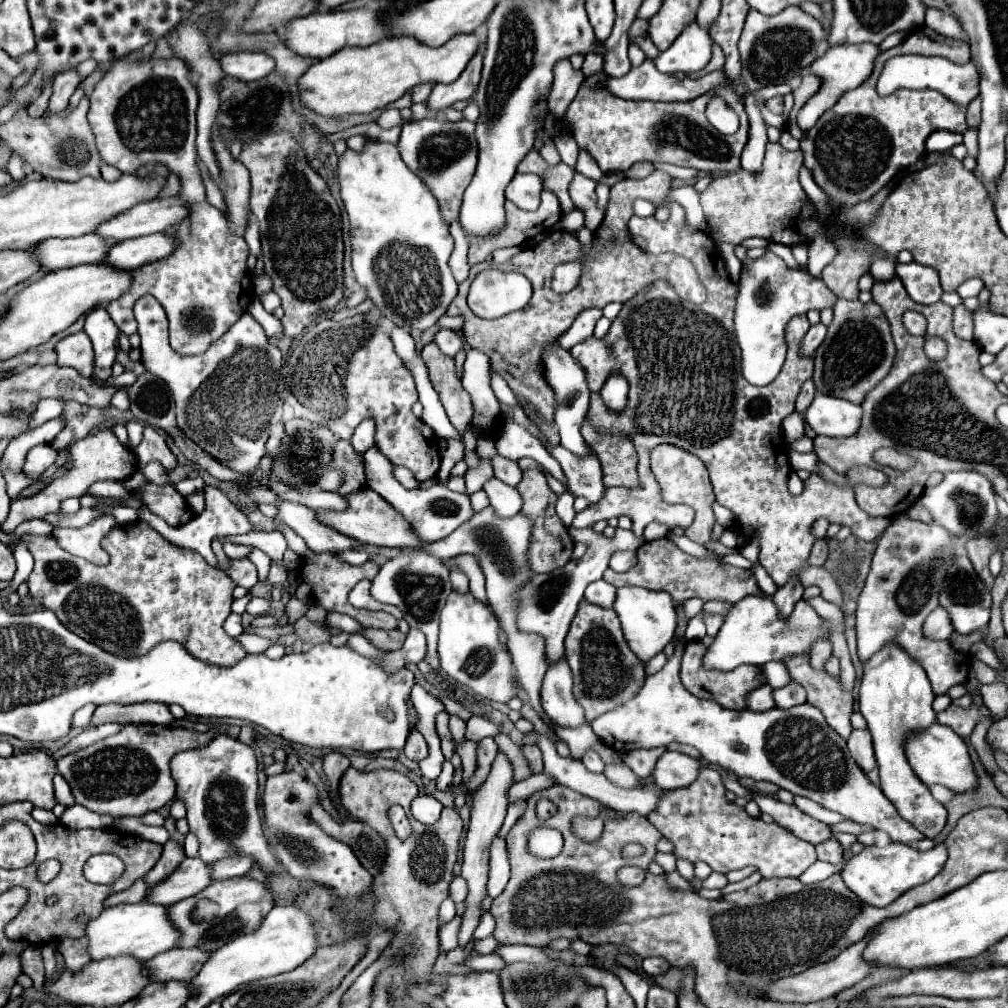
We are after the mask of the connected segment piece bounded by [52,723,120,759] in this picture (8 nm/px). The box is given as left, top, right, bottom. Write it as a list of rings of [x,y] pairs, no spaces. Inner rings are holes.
[[[106,723],[106,725],[98,725],[98,727],[88,727],[88,729],[84,729],[78,737],[74,737],[68,745],[64,745],[62,749],[58,749],[52,757],[56,759],[58,755],[66,755],[66,753],[70,753],[72,749],[76,751],[76,749],[80,749],[80,747],[86,747],[86,745],[90,745],[92,741],[98,741],[98,739],[104,739],[104,737],[108,737],[108,735],[114,735],[116,731],[120,731],[120,725],[118,725],[118,723]]]

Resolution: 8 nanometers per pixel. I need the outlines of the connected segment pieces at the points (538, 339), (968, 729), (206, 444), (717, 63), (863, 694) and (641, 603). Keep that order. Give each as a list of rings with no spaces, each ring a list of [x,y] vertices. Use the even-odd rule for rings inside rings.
[[[656,169],[646,179],[622,179],[622,181],[618,181],[616,185],[610,187],[610,199],[608,199],[602,225],[598,227],[598,237],[592,239],[590,251],[584,251],[580,241],[572,233],[554,231],[554,233],[550,233],[550,237],[546,237],[534,249],[520,251],[518,255],[508,259],[504,265],[494,265],[492,261],[482,261],[482,263],[474,265],[470,269],[470,277],[464,283],[460,283],[460,291],[458,291],[456,299],[450,303],[450,307],[446,311],[452,317],[454,315],[464,317],[464,325],[462,325],[464,341],[472,349],[478,349],[478,351],[482,351],[490,357],[492,369],[498,375],[502,375],[502,379],[508,383],[508,387],[512,389],[512,393],[516,397],[522,397],[528,403],[524,407],[524,413],[530,417],[530,421],[534,421],[534,425],[538,425],[538,431],[544,435],[544,439],[552,447],[560,443],[560,435],[558,435],[558,427],[554,425],[556,401],[554,401],[554,393],[552,393],[552,389],[550,389],[550,385],[544,377],[542,353],[566,329],[570,329],[572,321],[576,319],[576,315],[580,311],[584,311],[588,307],[602,309],[604,305],[614,303],[614,301],[616,303],[626,303],[640,289],[644,289],[646,285],[650,285],[656,279],[670,281],[670,285],[676,289],[676,293],[682,299],[694,299],[694,303],[704,303],[706,301],[706,289],[704,289],[704,285],[702,285],[702,281],[700,281],[700,277],[698,277],[698,273],[696,273],[690,259],[686,259],[682,255],[674,255],[674,253],[652,255],[652,253],[642,251],[630,239],[628,221],[634,215],[634,211],[632,211],[634,201],[636,199],[666,201],[668,193],[670,193],[670,181],[672,181],[672,177],[664,171],[660,171],[660,169]],[[580,259],[582,259],[582,279],[580,279],[580,283],[564,295],[554,293],[552,287],[550,287],[554,267],[560,265],[560,263],[570,263],[570,261],[580,261]],[[494,267],[518,271],[518,273],[530,277],[534,293],[532,293],[530,303],[522,311],[508,313],[500,319],[480,319],[466,305],[468,287],[480,271],[494,269]]]
[[[952,703],[946,711],[938,713],[938,723],[952,727],[960,737],[968,737],[982,719],[992,719],[994,721],[994,715],[982,703],[980,705],[970,705],[968,709]]]
[[[142,297],[134,305],[134,315],[138,321],[138,333],[142,339],[142,365],[168,383],[174,403],[176,403],[176,423],[178,427],[206,453],[210,453],[216,461],[222,461],[228,469],[234,469],[244,479],[236,481],[236,485],[248,485],[248,479],[258,469],[260,459],[264,457],[264,445],[270,435],[270,427],[282,419],[282,401],[284,401],[284,381],[280,375],[282,369],[282,355],[276,345],[268,343],[268,337],[260,323],[250,315],[244,313],[232,329],[226,331],[206,353],[182,357],[174,353],[170,347],[168,320],[162,305],[154,297]]]
[[[714,43],[714,45],[712,45],[712,59],[710,59],[710,63],[708,63],[702,71],[698,71],[698,73],[694,73],[694,75],[690,75],[690,77],[704,77],[706,73],[718,71],[718,69],[722,69],[722,67],[724,67],[724,53],[722,53],[722,49]]]
[[[894,641],[886,643],[874,657],[864,663],[864,675],[860,685],[860,711],[868,721],[868,731],[874,739],[874,751],[880,767],[880,789],[894,803],[898,813],[920,829],[928,839],[934,839],[946,825],[946,809],[938,803],[926,785],[910,769],[902,743],[906,733],[926,729],[936,721],[932,711],[934,691],[926,677],[926,671]]]
[[[620,587],[616,593],[614,611],[618,613],[624,629],[624,637],[630,649],[646,663],[656,653],[660,653],[674,637],[676,631],[676,611],[668,593],[650,591],[642,587]]]

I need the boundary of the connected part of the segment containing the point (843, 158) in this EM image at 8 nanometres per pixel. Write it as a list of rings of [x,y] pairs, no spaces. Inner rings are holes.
[[[920,27],[904,43],[880,53],[874,61],[872,75],[860,87],[846,91],[840,97],[840,101],[832,109],[828,109],[810,131],[802,131],[798,127],[796,115],[804,107],[804,103],[816,93],[816,89],[820,87],[820,79],[812,73],[806,73],[802,85],[794,91],[796,101],[790,111],[788,129],[794,137],[798,137],[804,153],[804,165],[812,171],[814,181],[822,185],[822,189],[830,193],[834,201],[840,201],[842,207],[872,199],[900,169],[914,165],[924,155],[924,141],[932,131],[936,129],[946,129],[954,133],[966,131],[966,107],[950,101],[938,91],[898,89],[888,97],[880,97],[876,93],[876,81],[884,67],[884,61],[888,61],[894,55],[906,55],[906,53],[938,55],[954,63],[970,61],[968,43],[942,37],[940,33],[934,33],[934,29],[930,27]],[[816,157],[840,157],[840,187],[838,187],[838,177],[834,173],[836,159],[830,159],[828,165],[824,159]]]

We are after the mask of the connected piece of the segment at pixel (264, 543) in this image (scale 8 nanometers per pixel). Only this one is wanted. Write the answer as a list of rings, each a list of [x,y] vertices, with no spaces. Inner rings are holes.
[[[252,531],[250,535],[236,535],[236,537],[222,537],[222,541],[232,541],[232,543],[250,543],[254,547],[260,547],[278,567],[282,567],[286,571],[284,565],[284,553],[288,549],[285,537],[279,531]]]

